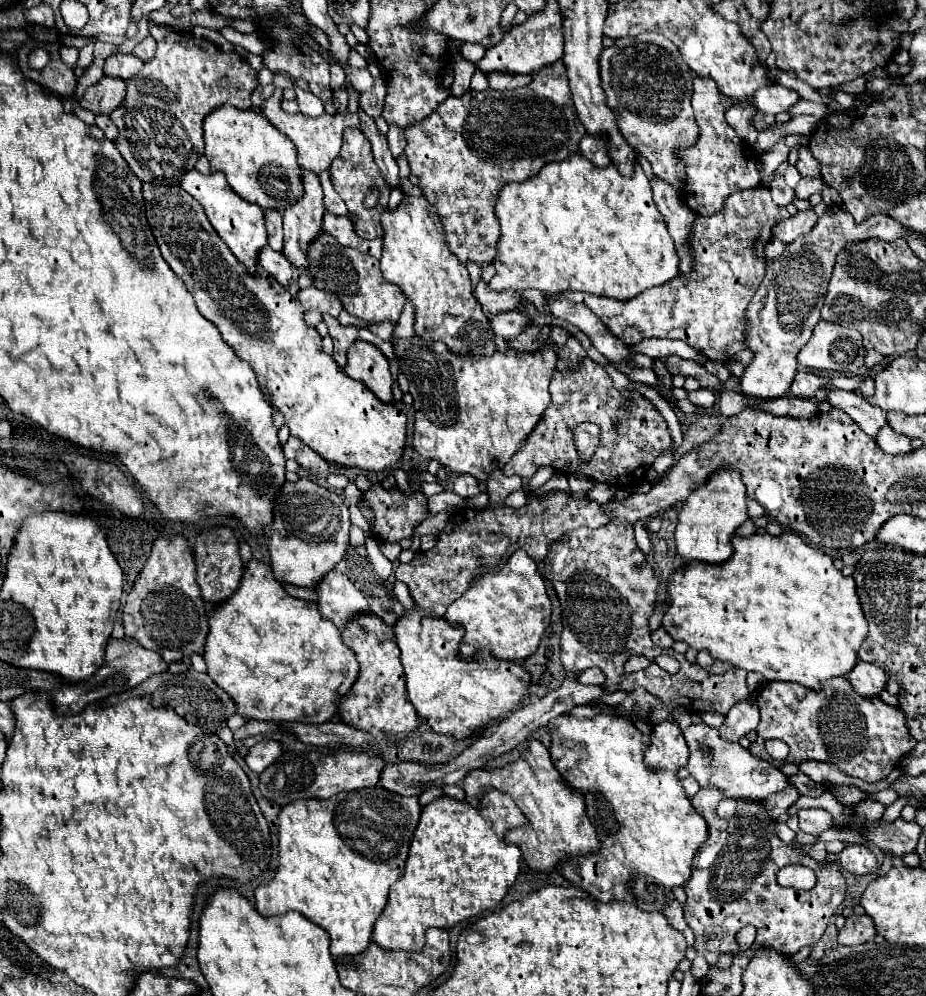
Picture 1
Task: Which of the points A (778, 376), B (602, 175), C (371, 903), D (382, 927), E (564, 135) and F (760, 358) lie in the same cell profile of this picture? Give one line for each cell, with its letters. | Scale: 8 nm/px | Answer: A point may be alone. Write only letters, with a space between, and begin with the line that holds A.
A F
B
C
D
E

